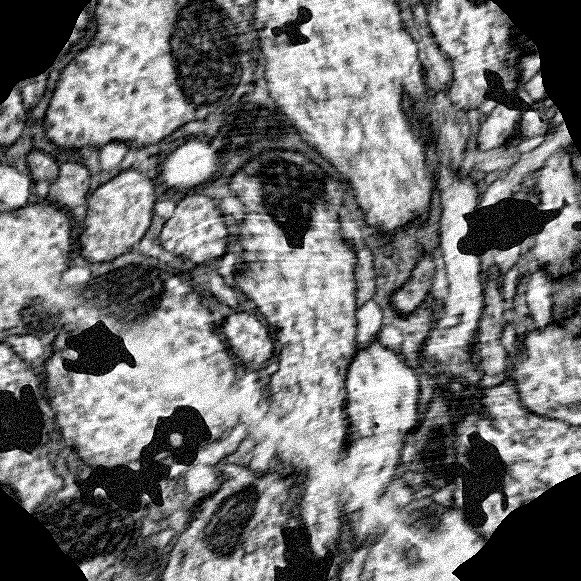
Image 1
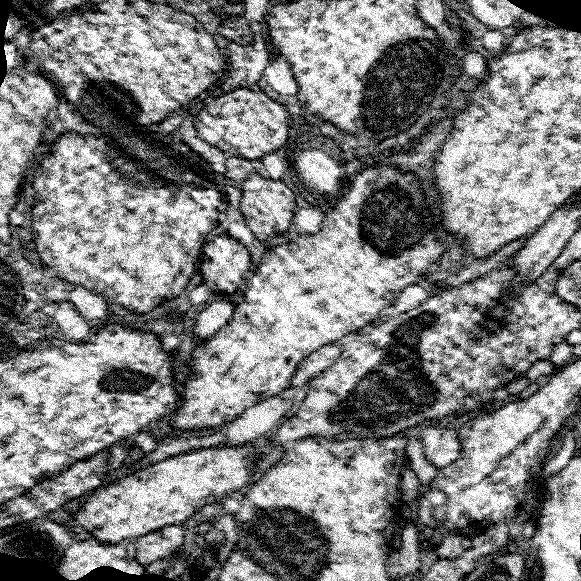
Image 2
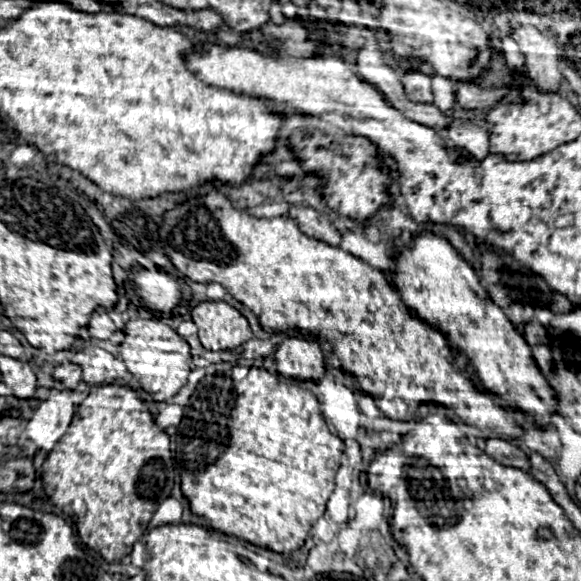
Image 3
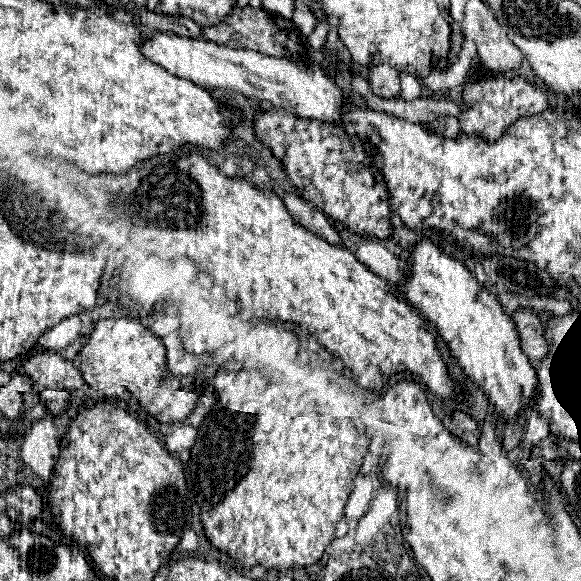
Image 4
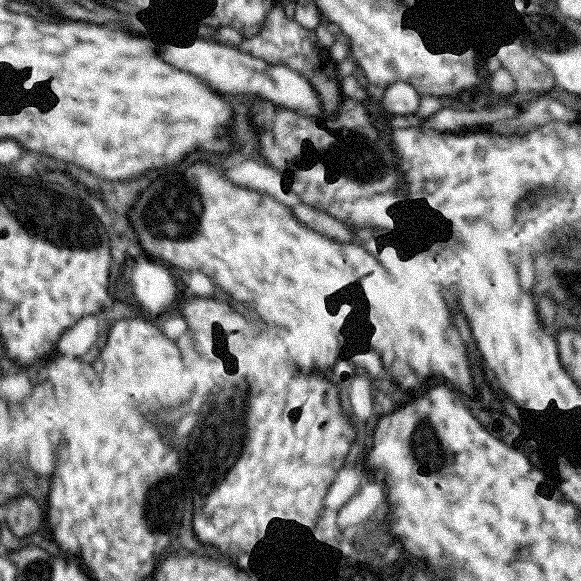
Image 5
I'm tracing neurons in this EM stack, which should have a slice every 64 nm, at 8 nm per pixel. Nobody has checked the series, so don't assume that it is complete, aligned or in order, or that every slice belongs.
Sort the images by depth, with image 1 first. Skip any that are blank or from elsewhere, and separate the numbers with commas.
1, 3, 4, 5, 2

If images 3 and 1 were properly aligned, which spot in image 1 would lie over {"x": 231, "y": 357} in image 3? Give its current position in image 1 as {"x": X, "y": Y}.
{"x": 177, "y": 266}

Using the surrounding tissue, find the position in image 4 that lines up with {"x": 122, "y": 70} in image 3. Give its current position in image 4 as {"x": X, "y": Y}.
{"x": 89, "y": 65}

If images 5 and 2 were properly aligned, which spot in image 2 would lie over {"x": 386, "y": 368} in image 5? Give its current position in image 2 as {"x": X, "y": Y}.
{"x": 193, "y": 351}

